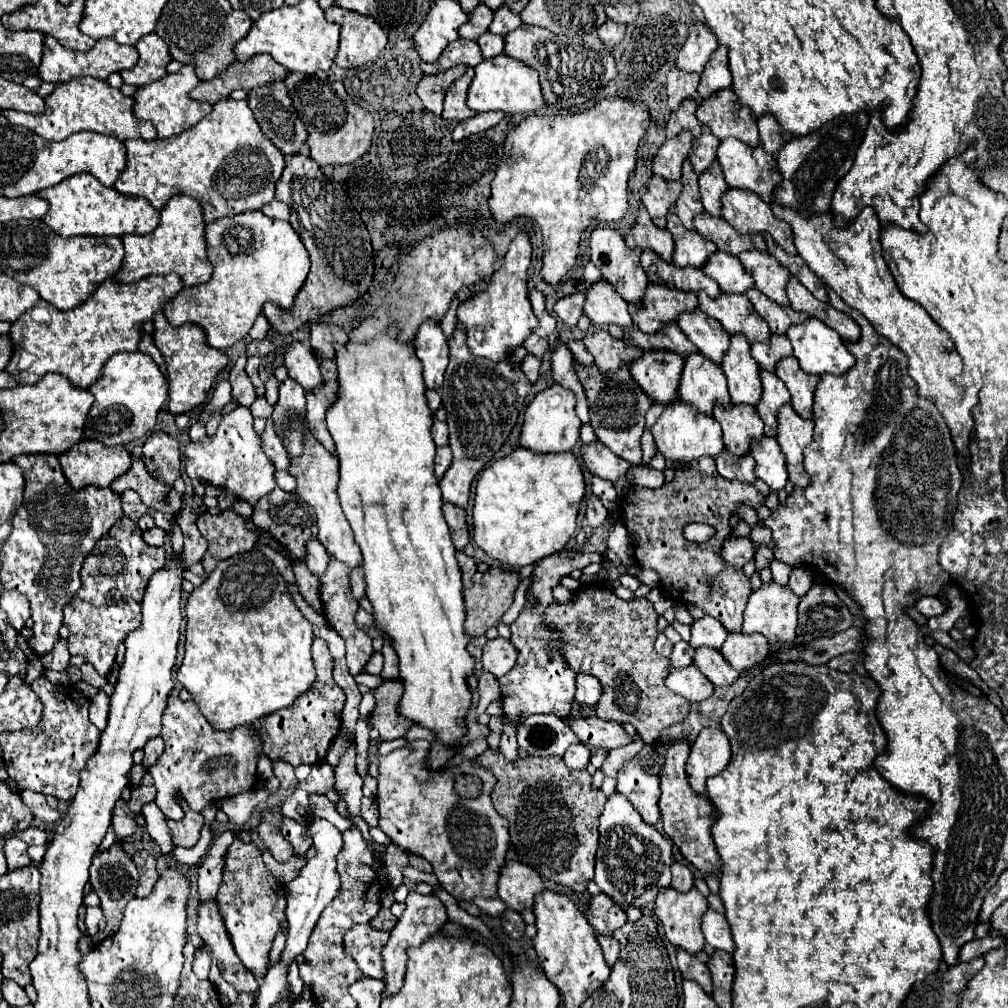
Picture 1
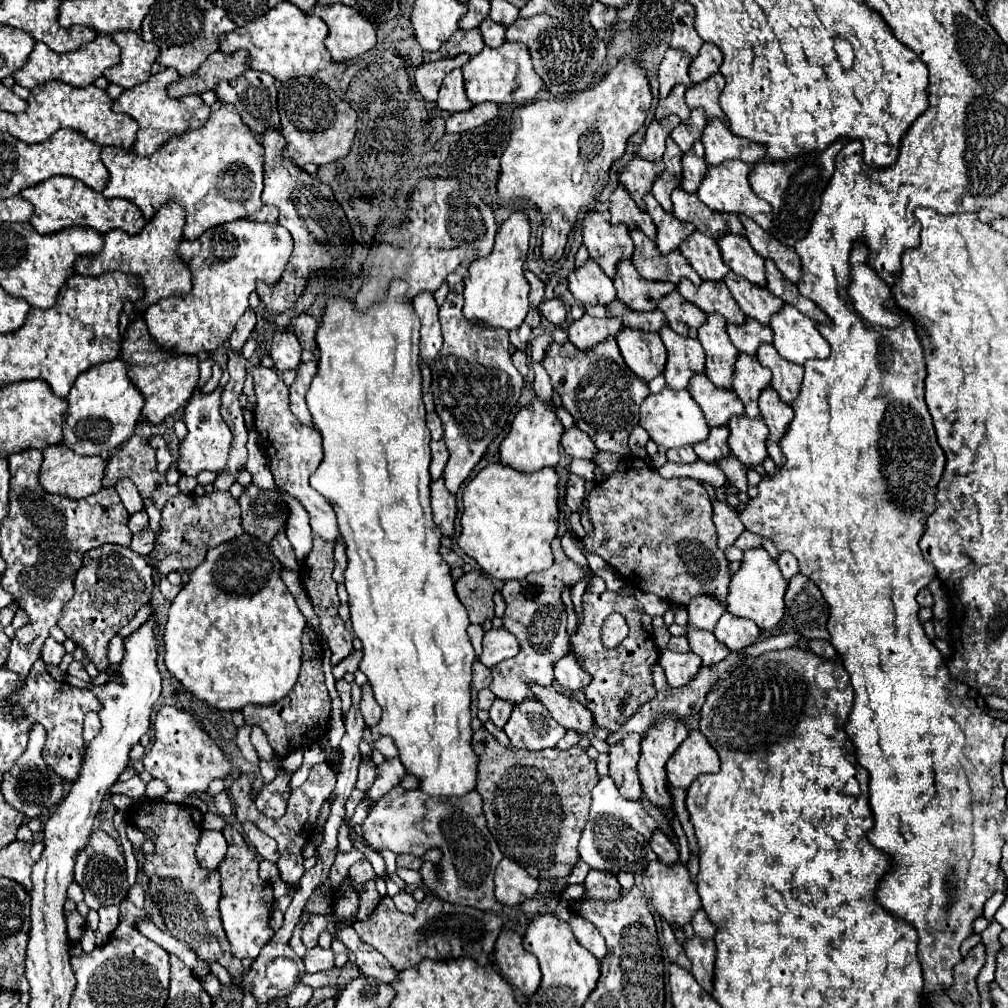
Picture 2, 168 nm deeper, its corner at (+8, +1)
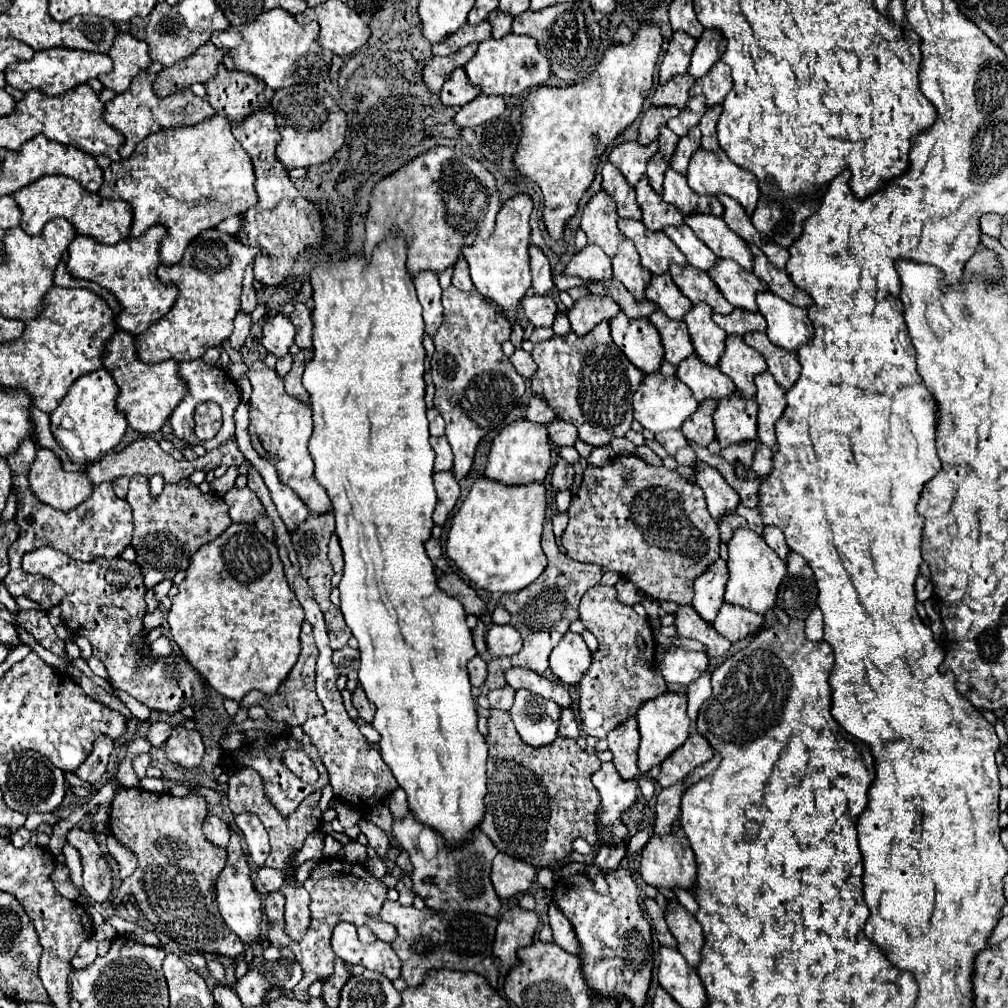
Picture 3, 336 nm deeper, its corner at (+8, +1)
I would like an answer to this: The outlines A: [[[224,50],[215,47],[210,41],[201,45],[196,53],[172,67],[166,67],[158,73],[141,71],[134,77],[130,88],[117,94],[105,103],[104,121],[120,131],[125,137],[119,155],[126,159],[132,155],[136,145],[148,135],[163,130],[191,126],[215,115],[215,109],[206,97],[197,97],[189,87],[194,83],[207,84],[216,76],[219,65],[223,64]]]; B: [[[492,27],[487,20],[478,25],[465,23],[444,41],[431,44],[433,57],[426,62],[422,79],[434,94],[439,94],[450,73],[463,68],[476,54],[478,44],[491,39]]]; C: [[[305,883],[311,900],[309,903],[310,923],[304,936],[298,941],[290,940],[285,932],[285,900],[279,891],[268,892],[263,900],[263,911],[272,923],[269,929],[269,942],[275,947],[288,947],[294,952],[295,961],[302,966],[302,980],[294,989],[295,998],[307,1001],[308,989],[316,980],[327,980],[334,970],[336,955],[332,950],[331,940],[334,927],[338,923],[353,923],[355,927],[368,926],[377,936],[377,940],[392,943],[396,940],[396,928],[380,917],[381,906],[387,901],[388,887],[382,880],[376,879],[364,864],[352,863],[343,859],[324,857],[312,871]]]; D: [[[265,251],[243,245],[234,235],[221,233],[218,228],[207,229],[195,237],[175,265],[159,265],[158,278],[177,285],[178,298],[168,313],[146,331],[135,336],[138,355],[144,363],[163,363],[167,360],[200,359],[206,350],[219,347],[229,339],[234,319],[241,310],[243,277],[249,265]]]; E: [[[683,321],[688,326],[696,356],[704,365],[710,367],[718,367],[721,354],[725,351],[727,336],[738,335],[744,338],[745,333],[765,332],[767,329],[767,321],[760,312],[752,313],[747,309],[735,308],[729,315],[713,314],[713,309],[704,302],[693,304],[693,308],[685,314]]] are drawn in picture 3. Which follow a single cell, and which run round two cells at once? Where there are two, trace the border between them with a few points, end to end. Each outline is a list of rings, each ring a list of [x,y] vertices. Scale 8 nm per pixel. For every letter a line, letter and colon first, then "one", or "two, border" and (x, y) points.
A: two, border (157, 75), (153, 81), (152, 90), (160, 97), (172, 94), (182, 88), (188, 88)
B: two, border (477, 44), (470, 43), (447, 55), (433, 56)
C: one
D: one
E: two, border (713, 314), (711, 318), (727, 335)

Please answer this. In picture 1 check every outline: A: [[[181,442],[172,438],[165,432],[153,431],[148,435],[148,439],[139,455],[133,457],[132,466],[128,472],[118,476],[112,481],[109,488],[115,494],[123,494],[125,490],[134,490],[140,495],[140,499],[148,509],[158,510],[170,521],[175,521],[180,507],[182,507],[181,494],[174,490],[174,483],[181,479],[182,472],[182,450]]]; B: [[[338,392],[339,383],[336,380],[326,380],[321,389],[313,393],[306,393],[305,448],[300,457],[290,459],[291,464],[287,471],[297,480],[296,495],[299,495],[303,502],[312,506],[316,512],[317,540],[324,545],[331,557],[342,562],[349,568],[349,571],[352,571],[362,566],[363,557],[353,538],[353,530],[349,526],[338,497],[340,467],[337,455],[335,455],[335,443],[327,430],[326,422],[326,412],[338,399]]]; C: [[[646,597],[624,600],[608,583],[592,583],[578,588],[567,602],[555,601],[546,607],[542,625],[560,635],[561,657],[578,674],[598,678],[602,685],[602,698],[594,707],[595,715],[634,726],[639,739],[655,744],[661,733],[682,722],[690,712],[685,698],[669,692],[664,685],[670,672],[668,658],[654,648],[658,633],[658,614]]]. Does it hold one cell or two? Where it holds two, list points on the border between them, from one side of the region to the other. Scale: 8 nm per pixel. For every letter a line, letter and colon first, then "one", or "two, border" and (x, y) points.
A: two, border (139, 454), (147, 471), (156, 480), (172, 486)
B: two, border (307, 428), (315, 439), (330, 452), (334, 453)
C: one

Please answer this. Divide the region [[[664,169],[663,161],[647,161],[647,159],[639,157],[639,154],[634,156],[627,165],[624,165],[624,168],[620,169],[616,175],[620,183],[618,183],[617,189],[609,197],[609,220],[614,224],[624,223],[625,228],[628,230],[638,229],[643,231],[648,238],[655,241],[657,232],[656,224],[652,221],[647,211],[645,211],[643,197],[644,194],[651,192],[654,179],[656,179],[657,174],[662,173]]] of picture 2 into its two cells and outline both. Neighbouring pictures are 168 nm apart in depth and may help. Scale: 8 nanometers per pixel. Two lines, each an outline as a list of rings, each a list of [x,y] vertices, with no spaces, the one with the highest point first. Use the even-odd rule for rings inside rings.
[[[637,154],[627,165],[624,165],[623,169],[618,171],[616,176],[625,185],[625,189],[640,209],[645,209],[644,194],[651,192],[654,179],[664,169],[663,161],[647,161]]]
[[[618,183],[617,189],[610,195],[610,218],[612,223],[624,223],[628,230],[638,229],[652,241],[656,239],[656,224],[652,221],[645,209],[640,209],[640,206],[635,203],[625,189],[623,183]]]

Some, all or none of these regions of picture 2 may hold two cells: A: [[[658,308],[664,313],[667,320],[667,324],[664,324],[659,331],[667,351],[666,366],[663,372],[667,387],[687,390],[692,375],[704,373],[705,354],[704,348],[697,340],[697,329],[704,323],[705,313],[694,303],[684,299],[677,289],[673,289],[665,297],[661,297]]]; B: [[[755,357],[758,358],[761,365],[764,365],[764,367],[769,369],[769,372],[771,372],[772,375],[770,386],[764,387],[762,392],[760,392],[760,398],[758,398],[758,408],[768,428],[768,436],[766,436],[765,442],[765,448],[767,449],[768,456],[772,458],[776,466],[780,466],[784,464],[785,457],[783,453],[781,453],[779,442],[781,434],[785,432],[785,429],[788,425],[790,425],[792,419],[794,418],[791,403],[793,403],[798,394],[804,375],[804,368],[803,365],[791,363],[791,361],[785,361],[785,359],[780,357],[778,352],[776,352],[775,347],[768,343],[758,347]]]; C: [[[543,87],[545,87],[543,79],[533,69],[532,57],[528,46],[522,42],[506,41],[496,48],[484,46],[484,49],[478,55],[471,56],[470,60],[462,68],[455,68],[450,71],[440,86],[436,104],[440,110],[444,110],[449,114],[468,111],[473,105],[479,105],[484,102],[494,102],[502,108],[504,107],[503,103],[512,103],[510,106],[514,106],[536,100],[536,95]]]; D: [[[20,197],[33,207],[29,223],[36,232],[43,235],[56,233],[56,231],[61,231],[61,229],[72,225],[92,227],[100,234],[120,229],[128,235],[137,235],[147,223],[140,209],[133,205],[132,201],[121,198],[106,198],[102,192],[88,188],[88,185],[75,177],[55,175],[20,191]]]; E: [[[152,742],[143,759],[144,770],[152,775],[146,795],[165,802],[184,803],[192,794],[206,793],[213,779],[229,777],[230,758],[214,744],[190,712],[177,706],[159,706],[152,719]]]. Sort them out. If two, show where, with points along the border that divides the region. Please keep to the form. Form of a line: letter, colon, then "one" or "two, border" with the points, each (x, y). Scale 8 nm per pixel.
A: two, border (667, 323), (675, 332), (696, 338)
B: two, border (770, 386), (779, 396), (790, 405)
C: two, border (461, 68), (465, 95), (473, 104)
D: one
E: two, border (153, 778), (161, 779), (168, 787), (167, 792), (160, 797)

